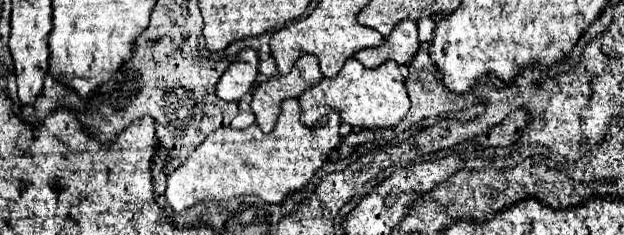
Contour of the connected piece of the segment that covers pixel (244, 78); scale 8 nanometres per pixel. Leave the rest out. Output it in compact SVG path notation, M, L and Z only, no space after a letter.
M241 49L215 85L215 95L225 101L239 101L257 79L257 53Z

